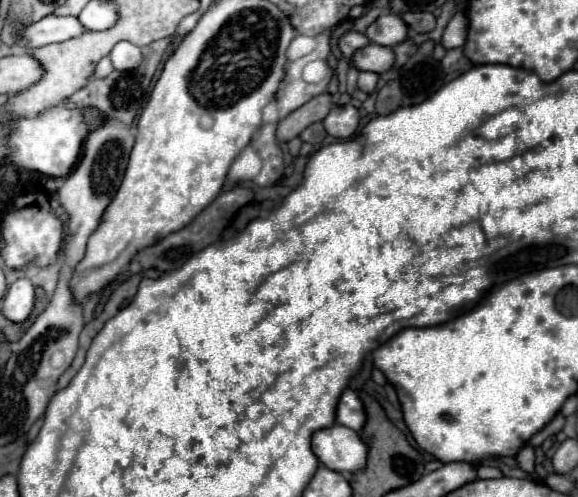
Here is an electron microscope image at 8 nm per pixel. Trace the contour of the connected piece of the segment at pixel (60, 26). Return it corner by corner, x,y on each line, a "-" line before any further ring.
46,16
38,22
24,26
20,36
26,40
28,48
36,50
46,44
70,40
74,36
80,36
82,32
84,28
76,16

